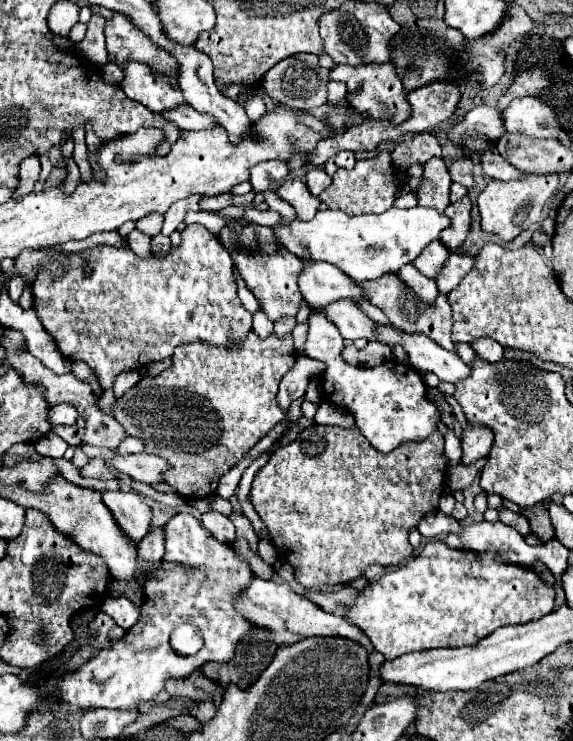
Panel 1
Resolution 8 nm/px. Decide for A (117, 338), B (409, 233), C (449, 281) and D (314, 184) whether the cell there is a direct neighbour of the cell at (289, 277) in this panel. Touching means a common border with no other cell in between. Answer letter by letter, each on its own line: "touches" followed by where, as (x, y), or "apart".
A: touches (231, 256)
B: touches (283, 248)
C: apart
D: apart

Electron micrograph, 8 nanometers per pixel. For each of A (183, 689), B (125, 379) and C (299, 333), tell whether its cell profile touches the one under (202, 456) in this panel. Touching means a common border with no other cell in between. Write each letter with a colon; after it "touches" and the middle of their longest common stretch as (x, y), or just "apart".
A: apart
B: touches (129, 389)
C: touches (293, 345)

